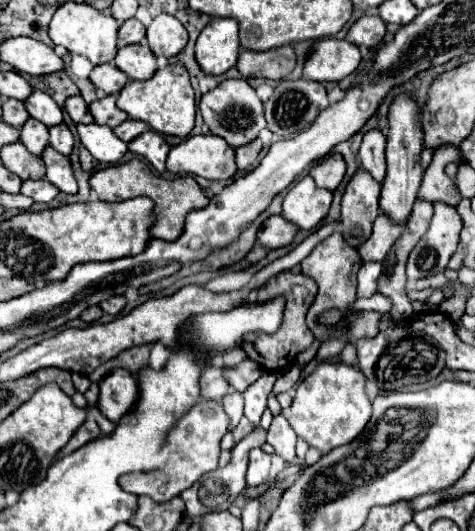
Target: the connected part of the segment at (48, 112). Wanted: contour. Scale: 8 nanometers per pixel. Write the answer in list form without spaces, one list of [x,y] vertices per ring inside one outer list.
[[[34,90],[32,96],[24,102],[26,110],[30,112],[32,118],[40,120],[42,124],[46,124],[48,128],[50,126],[56,126],[56,124],[62,124],[64,122],[64,116],[62,116],[62,108],[46,94],[46,92],[40,92],[40,90]]]

